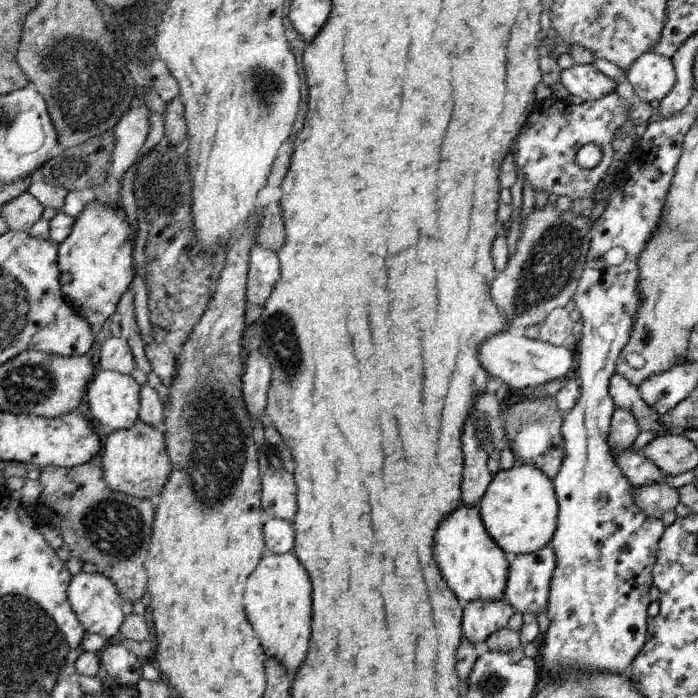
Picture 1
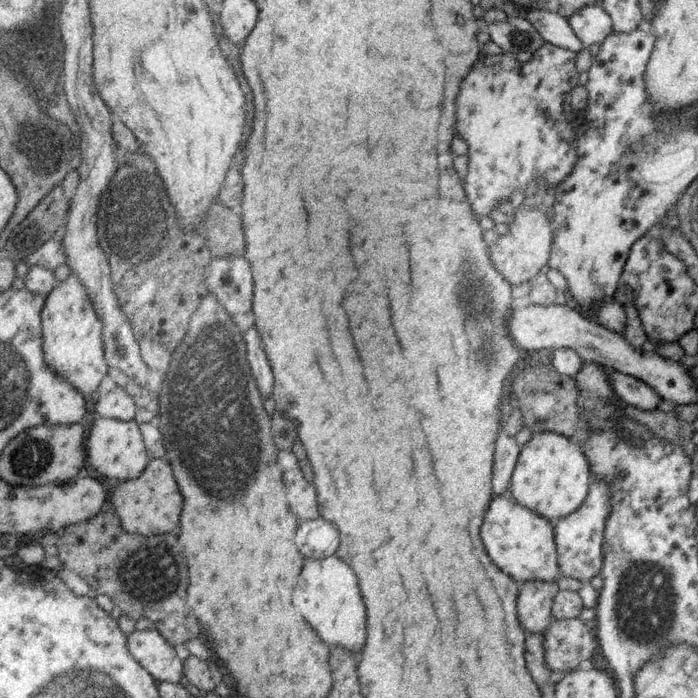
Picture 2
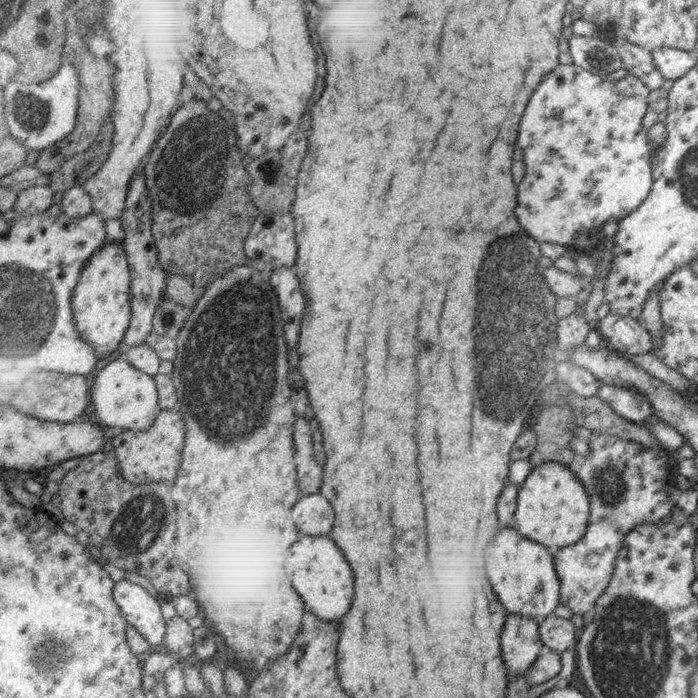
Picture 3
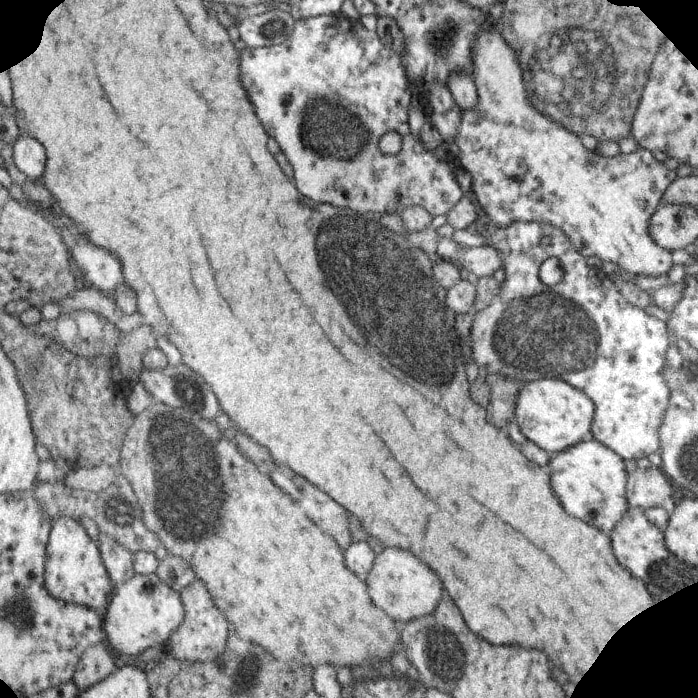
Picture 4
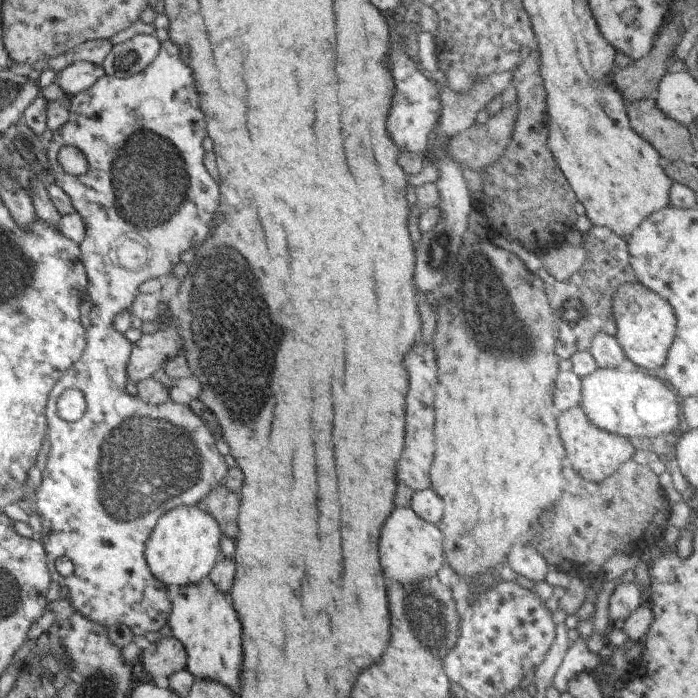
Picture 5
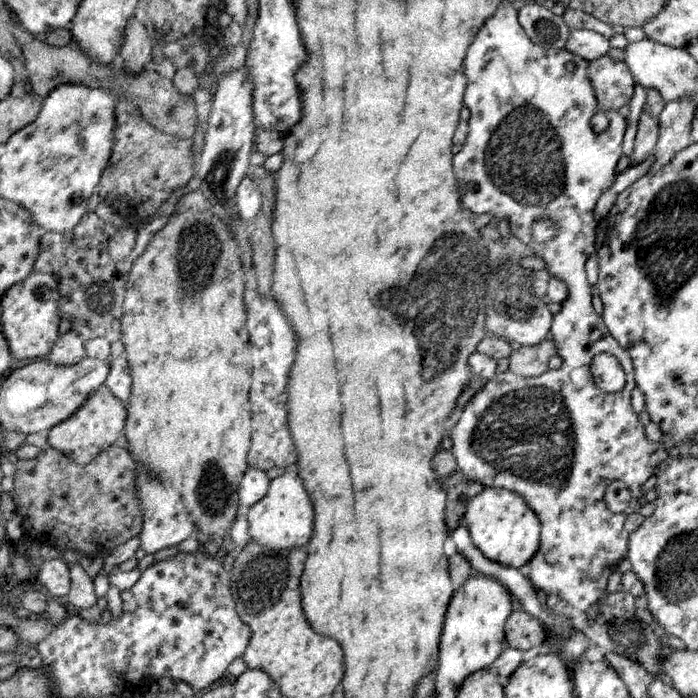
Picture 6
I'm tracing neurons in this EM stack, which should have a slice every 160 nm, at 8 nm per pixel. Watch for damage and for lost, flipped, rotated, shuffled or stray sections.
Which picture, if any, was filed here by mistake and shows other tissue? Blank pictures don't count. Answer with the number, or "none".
none

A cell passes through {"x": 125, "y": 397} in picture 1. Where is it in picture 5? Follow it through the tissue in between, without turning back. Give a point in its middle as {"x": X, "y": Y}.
{"x": 631, "y": 405}

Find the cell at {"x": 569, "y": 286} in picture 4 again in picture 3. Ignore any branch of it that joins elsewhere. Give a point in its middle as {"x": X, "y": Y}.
{"x": 627, "y": 484}

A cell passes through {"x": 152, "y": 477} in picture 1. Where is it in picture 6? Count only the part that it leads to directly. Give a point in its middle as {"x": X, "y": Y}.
{"x": 96, "y": 427}

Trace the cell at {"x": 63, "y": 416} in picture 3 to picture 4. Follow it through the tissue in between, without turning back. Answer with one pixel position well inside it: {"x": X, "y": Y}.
{"x": 98, "y": 663}

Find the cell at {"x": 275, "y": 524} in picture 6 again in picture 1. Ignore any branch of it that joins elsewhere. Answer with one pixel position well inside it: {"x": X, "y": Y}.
{"x": 278, "y": 595}

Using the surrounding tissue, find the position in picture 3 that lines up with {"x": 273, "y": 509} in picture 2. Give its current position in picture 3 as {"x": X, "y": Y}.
{"x": 278, "y": 484}

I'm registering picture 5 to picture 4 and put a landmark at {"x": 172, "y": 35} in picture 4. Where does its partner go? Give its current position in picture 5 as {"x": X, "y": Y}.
{"x": 203, "y": 0}

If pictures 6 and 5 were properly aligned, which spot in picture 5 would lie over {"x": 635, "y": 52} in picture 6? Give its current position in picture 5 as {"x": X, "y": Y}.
{"x": 36, "y": 80}

